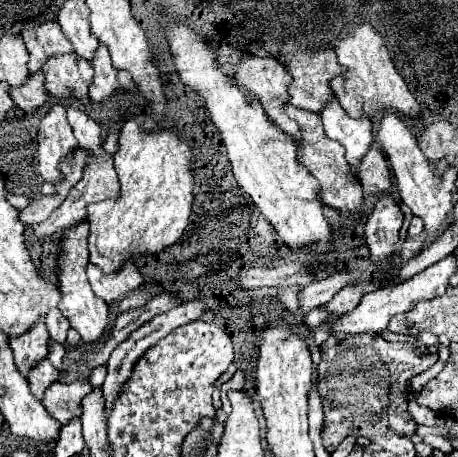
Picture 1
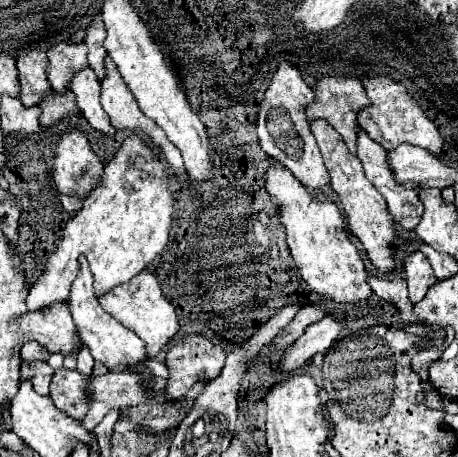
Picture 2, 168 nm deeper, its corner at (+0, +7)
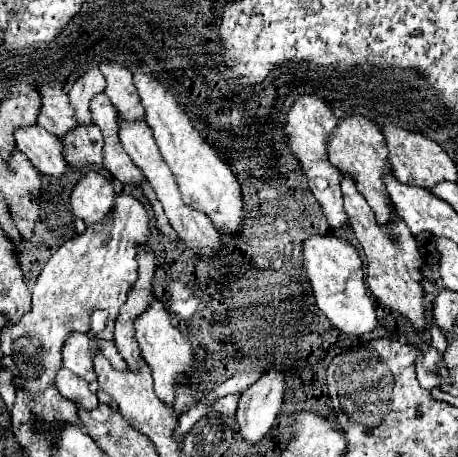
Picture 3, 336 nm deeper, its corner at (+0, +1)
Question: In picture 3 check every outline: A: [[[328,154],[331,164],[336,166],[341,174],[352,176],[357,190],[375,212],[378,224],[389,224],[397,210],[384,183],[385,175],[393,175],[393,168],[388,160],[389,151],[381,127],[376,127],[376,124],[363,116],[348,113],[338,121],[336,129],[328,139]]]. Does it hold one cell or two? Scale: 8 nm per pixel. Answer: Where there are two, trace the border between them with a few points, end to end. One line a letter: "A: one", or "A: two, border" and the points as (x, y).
A: one

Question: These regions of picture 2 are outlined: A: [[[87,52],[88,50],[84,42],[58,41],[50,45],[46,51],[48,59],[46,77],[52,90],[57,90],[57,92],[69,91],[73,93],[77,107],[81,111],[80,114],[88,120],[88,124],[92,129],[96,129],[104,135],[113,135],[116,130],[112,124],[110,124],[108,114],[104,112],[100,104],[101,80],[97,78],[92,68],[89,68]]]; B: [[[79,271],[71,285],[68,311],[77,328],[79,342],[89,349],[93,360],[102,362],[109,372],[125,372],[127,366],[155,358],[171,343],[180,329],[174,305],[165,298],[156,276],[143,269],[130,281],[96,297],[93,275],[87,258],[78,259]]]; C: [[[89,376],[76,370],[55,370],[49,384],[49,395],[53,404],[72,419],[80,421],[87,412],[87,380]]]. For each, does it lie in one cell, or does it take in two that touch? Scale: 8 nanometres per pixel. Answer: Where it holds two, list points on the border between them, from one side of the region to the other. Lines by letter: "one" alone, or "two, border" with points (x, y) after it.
A: two, border (88, 68), (84, 67), (76, 70), (68, 78), (66, 83), (67, 90)
B: two, border (97, 297), (98, 303), (106, 311), (130, 327), (141, 339), (144, 343), (147, 357)
C: one

